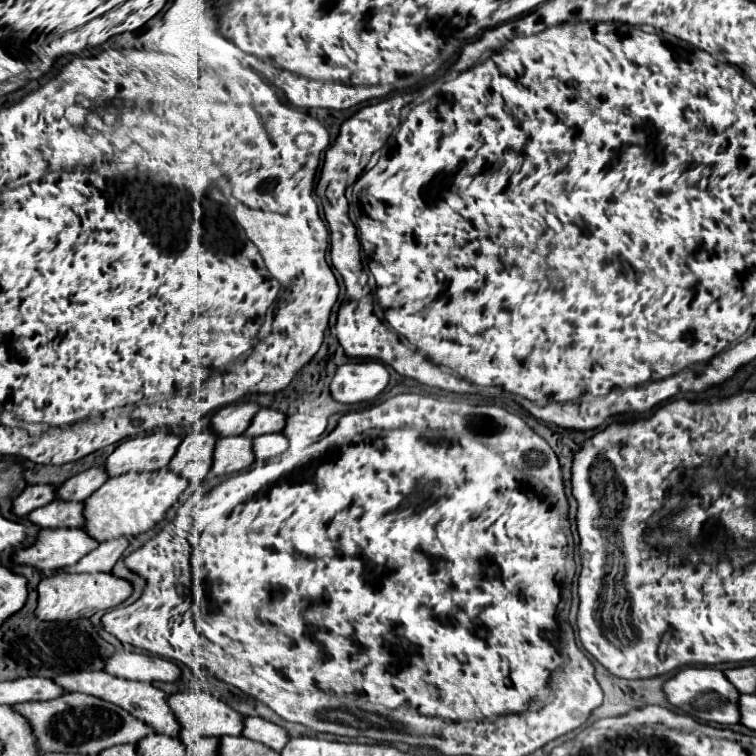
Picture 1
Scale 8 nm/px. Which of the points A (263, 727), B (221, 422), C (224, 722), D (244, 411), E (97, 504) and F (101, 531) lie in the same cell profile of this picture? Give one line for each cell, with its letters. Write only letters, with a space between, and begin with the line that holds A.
A
B D
C
E F

